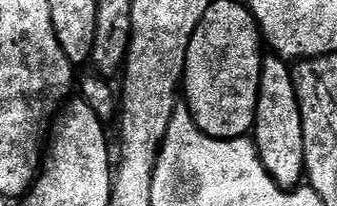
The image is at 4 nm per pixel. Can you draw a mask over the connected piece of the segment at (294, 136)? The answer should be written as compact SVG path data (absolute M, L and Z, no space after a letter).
M276 54L266 55L261 62L255 143L267 174L280 188L292 190L306 179L303 118L297 101L295 76L290 65Z

